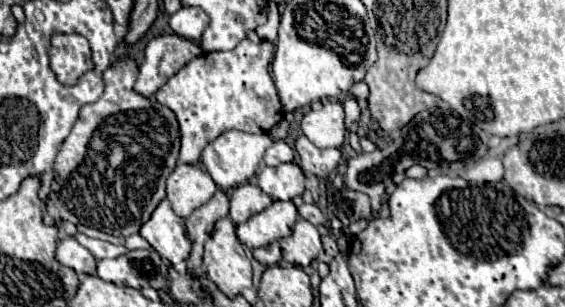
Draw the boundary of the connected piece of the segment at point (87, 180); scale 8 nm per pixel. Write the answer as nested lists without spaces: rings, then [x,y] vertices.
[[[132,58],[112,62],[102,72],[104,94],[94,104],[84,104],[80,108],[80,116],[72,126],[72,132],[68,134],[68,138],[56,154],[56,176],[50,190],[50,202],[58,208],[60,218],[72,224],[92,226],[96,230],[116,236],[118,240],[126,240],[128,236],[136,234],[140,226],[148,222],[156,206],[166,198],[164,182],[168,174],[176,168],[180,152],[180,128],[176,122],[176,114],[172,114],[168,106],[134,92],[136,76],[138,66]]]

